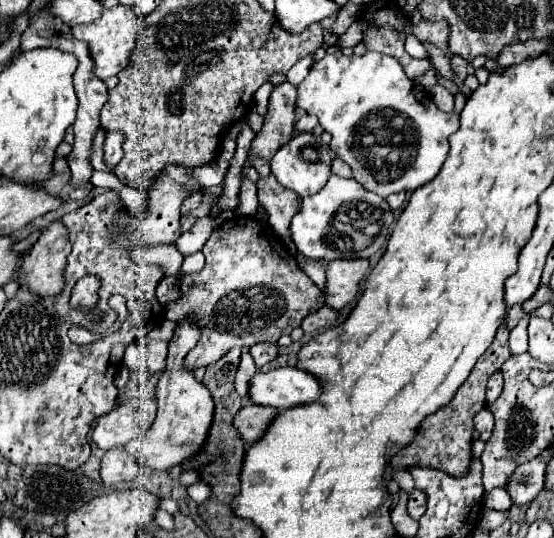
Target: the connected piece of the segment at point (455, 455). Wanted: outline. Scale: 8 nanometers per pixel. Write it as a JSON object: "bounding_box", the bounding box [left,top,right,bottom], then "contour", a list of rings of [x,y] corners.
{"bounding_box":[390,320,512,476],"contour":[[[504,320],[494,336],[494,342],[480,356],[480,360],[472,368],[468,380],[458,388],[458,392],[446,406],[438,408],[434,414],[430,414],[430,416],[426,416],[426,420],[422,420],[422,424],[418,426],[418,430],[414,434],[414,440],[408,446],[404,446],[400,452],[396,452],[394,458],[390,458],[392,466],[402,466],[402,468],[432,466],[432,468],[442,468],[444,472],[448,472],[452,476],[460,476],[466,472],[468,462],[472,458],[472,434],[474,434],[472,418],[480,408],[484,408],[486,382],[492,376],[492,372],[500,370],[502,364],[512,356],[510,348],[508,348],[508,334],[510,334],[510,328],[506,326],[506,320]]]}

